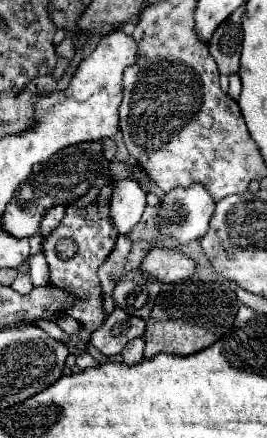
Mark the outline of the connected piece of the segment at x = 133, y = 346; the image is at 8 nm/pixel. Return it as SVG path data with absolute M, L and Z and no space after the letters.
M136 338L132 342L126 344L126 350L122 350L122 360L132 366L132 364L138 364L144 356L142 356L142 350L144 350L144 338Z

